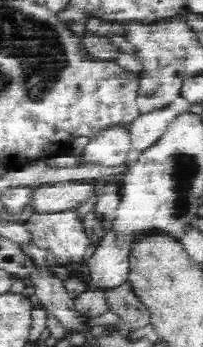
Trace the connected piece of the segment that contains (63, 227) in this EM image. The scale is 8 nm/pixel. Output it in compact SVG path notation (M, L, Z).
M68 208L62 212L39 212L35 210L24 220L25 229L28 231L31 240L40 248L50 251L53 254L54 265L70 266L76 265L91 253L90 236L86 234L84 219L78 212L78 208Z

